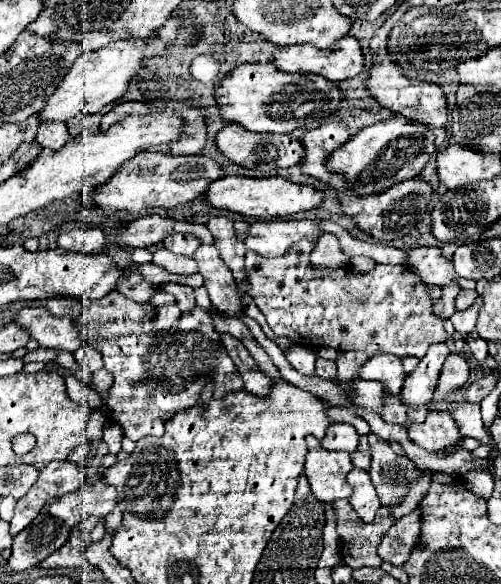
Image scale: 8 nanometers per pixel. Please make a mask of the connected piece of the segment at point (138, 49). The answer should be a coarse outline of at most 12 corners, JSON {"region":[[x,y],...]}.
{"region":[[170,17],[152,41],[80,55],[38,113],[70,121],[118,101],[144,57],[176,39]]}

